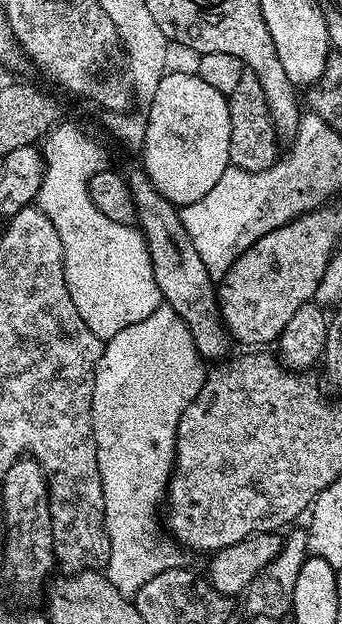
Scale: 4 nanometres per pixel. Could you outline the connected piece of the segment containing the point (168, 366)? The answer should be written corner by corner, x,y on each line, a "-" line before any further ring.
165,304
158,306
156,312
152,312
152,316
148,316
147,319
140,320
139,323
132,324
131,327
124,328
121,332
116,332
116,336
105,339
98,367
94,369
92,432
96,440
96,460
98,461
98,471
100,472
100,484
104,488
104,516
106,517
106,531
110,541
110,555
106,561
104,573
106,579
112,584
116,584
116,588
121,594
133,596
138,593
140,588
144,588
144,584
148,584
148,580
152,580
152,576
156,576
165,570
179,569
183,565
183,547
179,546
173,537
164,533
164,526
160,521
160,507
163,505
166,492
170,488
170,473
174,470
174,449
176,448
180,416
184,412
184,408
188,408
188,404
192,404
192,400
196,400
207,373
207,363
200,356
200,352
192,340
188,324
184,324
184,320
180,320
180,316
176,316
174,309

